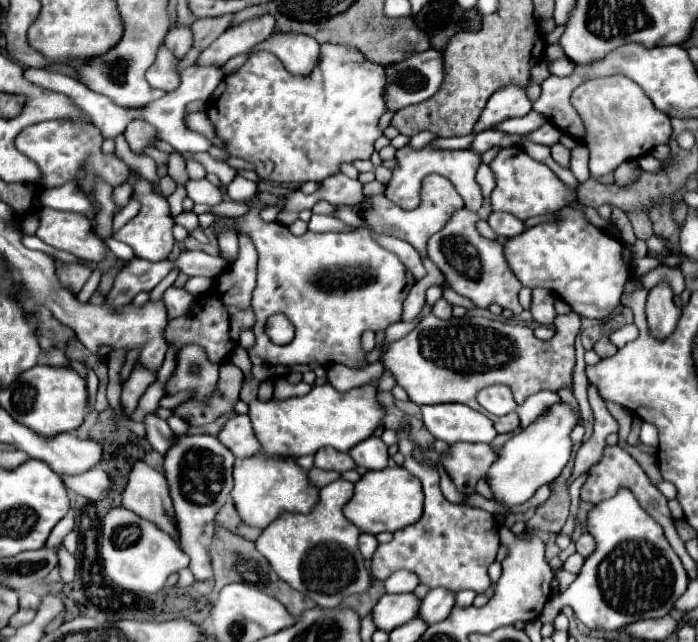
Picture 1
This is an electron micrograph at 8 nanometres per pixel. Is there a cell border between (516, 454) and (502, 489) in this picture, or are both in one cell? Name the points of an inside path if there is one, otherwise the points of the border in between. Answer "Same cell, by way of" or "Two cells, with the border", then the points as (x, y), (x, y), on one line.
Same cell, by way of (502, 472)

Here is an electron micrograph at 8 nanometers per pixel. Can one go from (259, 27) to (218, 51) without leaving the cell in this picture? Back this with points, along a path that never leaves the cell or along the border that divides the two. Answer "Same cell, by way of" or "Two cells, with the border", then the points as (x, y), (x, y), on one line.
Same cell, by way of (246, 27)

